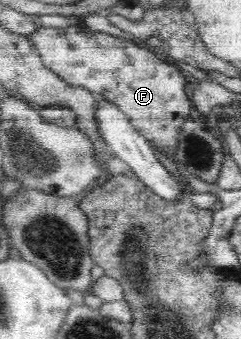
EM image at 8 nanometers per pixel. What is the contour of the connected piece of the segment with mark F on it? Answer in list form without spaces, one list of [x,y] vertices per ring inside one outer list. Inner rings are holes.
[[[78,25],[64,29],[40,28],[36,34],[28,38],[35,45],[46,67],[54,74],[59,75],[66,83],[86,88],[98,97],[118,106],[151,145],[160,147],[167,157],[175,155],[182,124],[186,118],[194,116],[194,107],[189,94],[191,80],[184,72],[131,41],[117,39],[108,33],[92,31],[84,25],[80,28]]]

